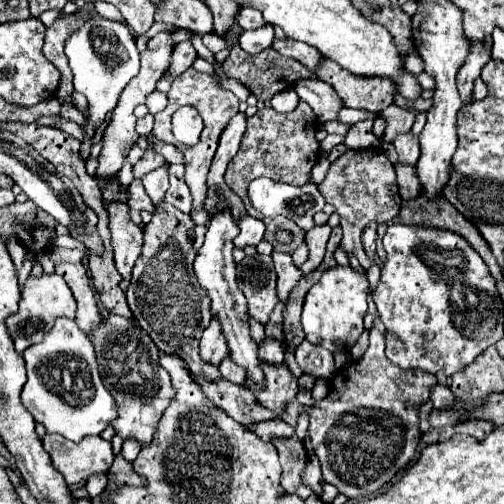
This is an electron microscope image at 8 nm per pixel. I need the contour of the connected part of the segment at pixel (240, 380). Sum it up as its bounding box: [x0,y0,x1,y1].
[218,354,246,384]

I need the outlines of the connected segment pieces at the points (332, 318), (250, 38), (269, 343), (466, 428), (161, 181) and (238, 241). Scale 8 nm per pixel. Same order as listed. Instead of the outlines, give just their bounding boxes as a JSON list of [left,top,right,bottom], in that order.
[[302,266,370,352],[238,26,274,54],[258,338,284,362],[455,420,493,440],[142,164,168,206],[232,214,264,248]]

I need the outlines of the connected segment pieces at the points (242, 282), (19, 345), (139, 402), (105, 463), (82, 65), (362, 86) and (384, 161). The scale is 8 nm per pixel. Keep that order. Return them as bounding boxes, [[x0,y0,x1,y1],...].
[[236,256,278,324],[6,272,76,352],[90,314,174,444],[42,434,114,486],[64,16,140,128],[314,58,396,114],[318,148,402,270]]

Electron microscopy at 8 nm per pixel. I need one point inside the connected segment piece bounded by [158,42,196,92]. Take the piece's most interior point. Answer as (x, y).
(184, 55)

